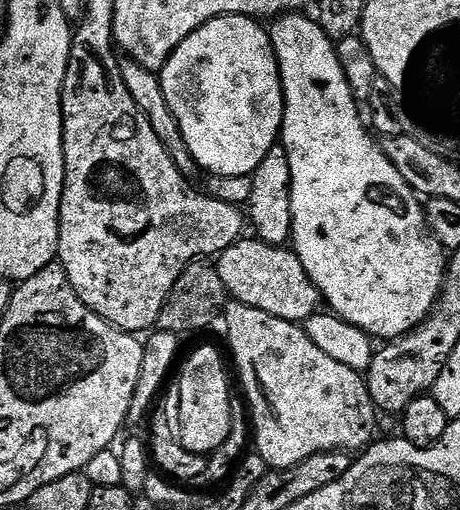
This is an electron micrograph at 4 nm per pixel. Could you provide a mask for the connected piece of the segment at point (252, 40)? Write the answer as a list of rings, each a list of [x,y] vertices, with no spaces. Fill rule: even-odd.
[[[218,16],[189,34],[161,69],[165,102],[177,118],[177,126],[181,126],[185,146],[196,165],[212,176],[251,176],[261,166],[261,158],[276,147],[283,130],[279,63],[268,29],[259,24],[262,23],[250,16]]]

